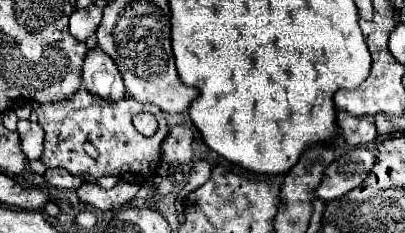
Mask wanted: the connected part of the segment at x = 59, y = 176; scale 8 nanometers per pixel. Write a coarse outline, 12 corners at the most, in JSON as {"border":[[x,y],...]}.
{"border":[[46,169],[44,179],[56,189],[78,189],[82,179],[66,169]]}

